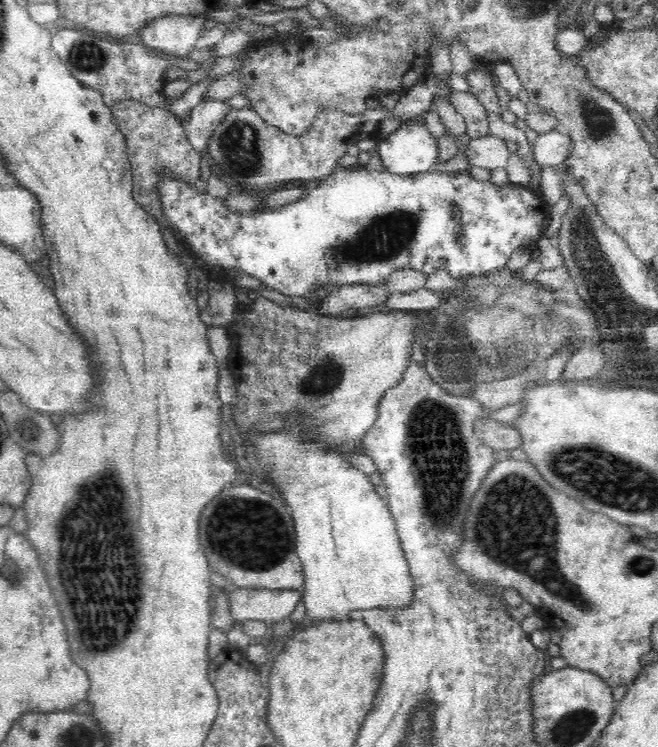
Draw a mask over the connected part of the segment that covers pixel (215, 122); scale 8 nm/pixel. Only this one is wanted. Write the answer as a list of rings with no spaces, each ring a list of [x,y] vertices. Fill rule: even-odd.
[[[208,97],[200,102],[192,112],[192,120],[182,122],[188,131],[188,139],[190,139],[192,146],[199,151],[208,148],[212,134],[216,132],[216,128],[233,109],[228,103],[228,99],[220,100]]]

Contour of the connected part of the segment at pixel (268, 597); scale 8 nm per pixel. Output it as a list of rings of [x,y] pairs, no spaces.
[[[238,589],[230,594],[234,620],[260,620],[268,627],[288,620],[302,602],[302,589]]]

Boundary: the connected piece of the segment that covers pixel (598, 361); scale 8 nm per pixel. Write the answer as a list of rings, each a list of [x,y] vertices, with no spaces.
[[[600,346],[582,347],[575,352],[562,376],[565,380],[590,378],[598,375],[606,367],[607,356]]]

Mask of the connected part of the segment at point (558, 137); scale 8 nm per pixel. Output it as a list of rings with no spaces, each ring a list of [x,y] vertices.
[[[554,129],[538,135],[532,146],[530,162],[541,169],[562,166],[571,154],[573,142],[564,132]]]

